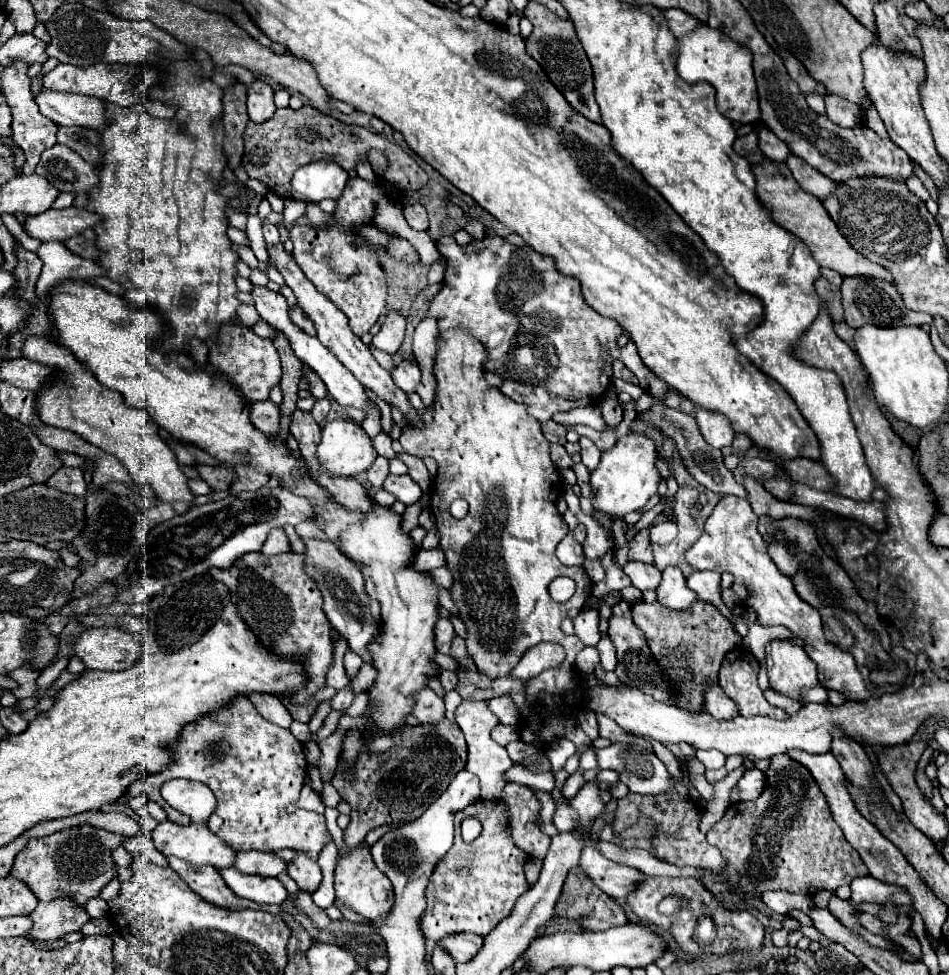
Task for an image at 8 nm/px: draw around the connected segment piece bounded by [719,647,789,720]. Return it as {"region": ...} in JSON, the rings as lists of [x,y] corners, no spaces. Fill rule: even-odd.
{"region":[[[735,647],[723,657],[719,671],[719,685],[723,687],[723,693],[737,703],[739,713],[743,717],[767,715],[777,720],[788,718],[789,715],[783,709],[777,709],[767,703],[763,691],[757,685],[757,673],[759,661],[747,649]]]}

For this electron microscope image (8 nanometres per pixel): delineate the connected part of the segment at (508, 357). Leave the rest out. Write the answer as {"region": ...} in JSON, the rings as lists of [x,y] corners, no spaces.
{"region":[[[441,237],[437,241],[437,249],[447,259],[449,267],[443,279],[443,289],[429,307],[429,315],[437,317],[441,331],[461,327],[475,339],[479,339],[489,353],[487,365],[491,365],[493,373],[499,373],[505,379],[501,391],[513,401],[525,403],[529,415],[537,421],[549,421],[559,411],[593,405],[611,385],[611,363],[617,359],[619,349],[621,361],[635,373],[635,377],[639,379],[639,387],[643,391],[649,391],[657,399],[665,397],[669,389],[667,383],[645,367],[645,363],[637,355],[635,343],[629,341],[625,347],[617,347],[617,337],[623,333],[621,325],[589,307],[581,297],[579,281],[561,275],[555,267],[553,257],[533,251],[529,245],[515,247],[503,237],[485,237],[483,241],[467,245],[459,245],[453,237]]]}

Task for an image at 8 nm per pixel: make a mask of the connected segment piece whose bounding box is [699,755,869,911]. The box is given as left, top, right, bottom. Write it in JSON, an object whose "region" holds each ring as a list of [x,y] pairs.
{"region":[[[775,755],[771,757],[771,767],[765,773],[765,779],[767,779],[765,791],[757,801],[737,803],[735,807],[729,807],[721,817],[721,821],[707,833],[707,841],[723,853],[723,859],[727,861],[729,867],[727,873],[711,873],[711,869],[707,871],[703,869],[703,877],[699,881],[707,891],[713,893],[713,897],[723,905],[723,909],[745,911],[749,907],[751,911],[753,905],[749,903],[749,899],[743,899],[745,895],[753,899],[753,897],[761,897],[765,891],[777,891],[777,889],[799,893],[799,895],[815,895],[817,891],[823,889],[835,891],[841,885],[849,885],[853,877],[869,875],[859,853],[851,849],[839,825],[833,821],[823,793],[819,791],[815,779],[803,765],[789,759],[787,755]]]}

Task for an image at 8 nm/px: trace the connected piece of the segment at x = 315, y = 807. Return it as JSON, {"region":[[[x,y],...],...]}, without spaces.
{"region":[[[305,785],[305,787],[301,789],[299,801],[295,804],[288,805],[287,811],[292,813],[299,808],[314,811],[315,813],[323,813],[323,811],[325,811],[325,805],[321,803],[321,797],[319,797],[309,785]]]}

